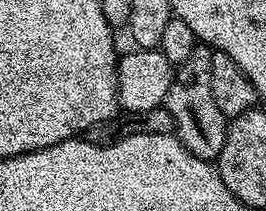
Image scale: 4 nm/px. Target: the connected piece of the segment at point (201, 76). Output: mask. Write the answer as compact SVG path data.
M196 46L184 62L174 69L174 84L166 95L165 108L174 119L174 132L178 141L193 156L211 162L217 161L220 150L224 150L228 117L220 114L212 98L212 54L213 48Z

